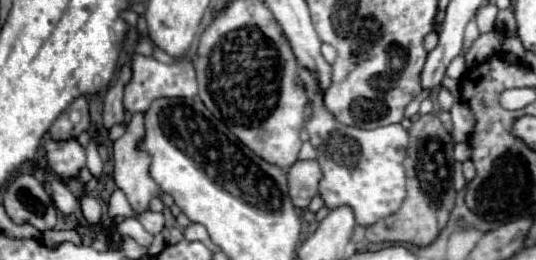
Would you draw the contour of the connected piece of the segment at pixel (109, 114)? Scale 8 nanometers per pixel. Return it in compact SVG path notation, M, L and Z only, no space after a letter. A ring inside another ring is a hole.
M131 59L121 67L115 83L109 87L105 97L105 111L103 111L103 127L111 129L111 125L117 125L125 119L123 109L123 91L125 85L131 81Z

